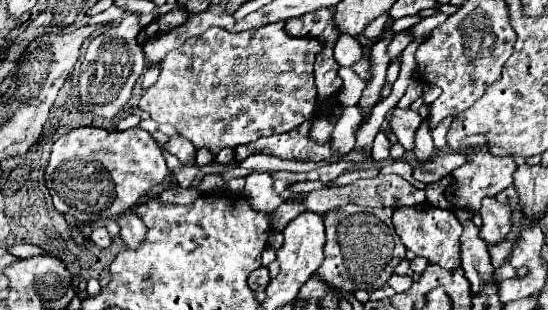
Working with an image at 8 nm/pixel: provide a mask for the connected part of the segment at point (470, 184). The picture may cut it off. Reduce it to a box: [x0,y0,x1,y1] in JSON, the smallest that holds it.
[448,138,518,212]

